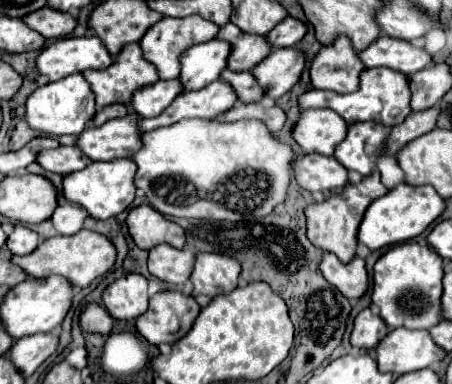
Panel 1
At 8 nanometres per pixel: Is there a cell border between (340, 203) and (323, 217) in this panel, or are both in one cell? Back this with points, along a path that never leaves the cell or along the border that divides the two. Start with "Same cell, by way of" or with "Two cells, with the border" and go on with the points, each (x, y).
Same cell, by way of (335, 216), (324, 214)

